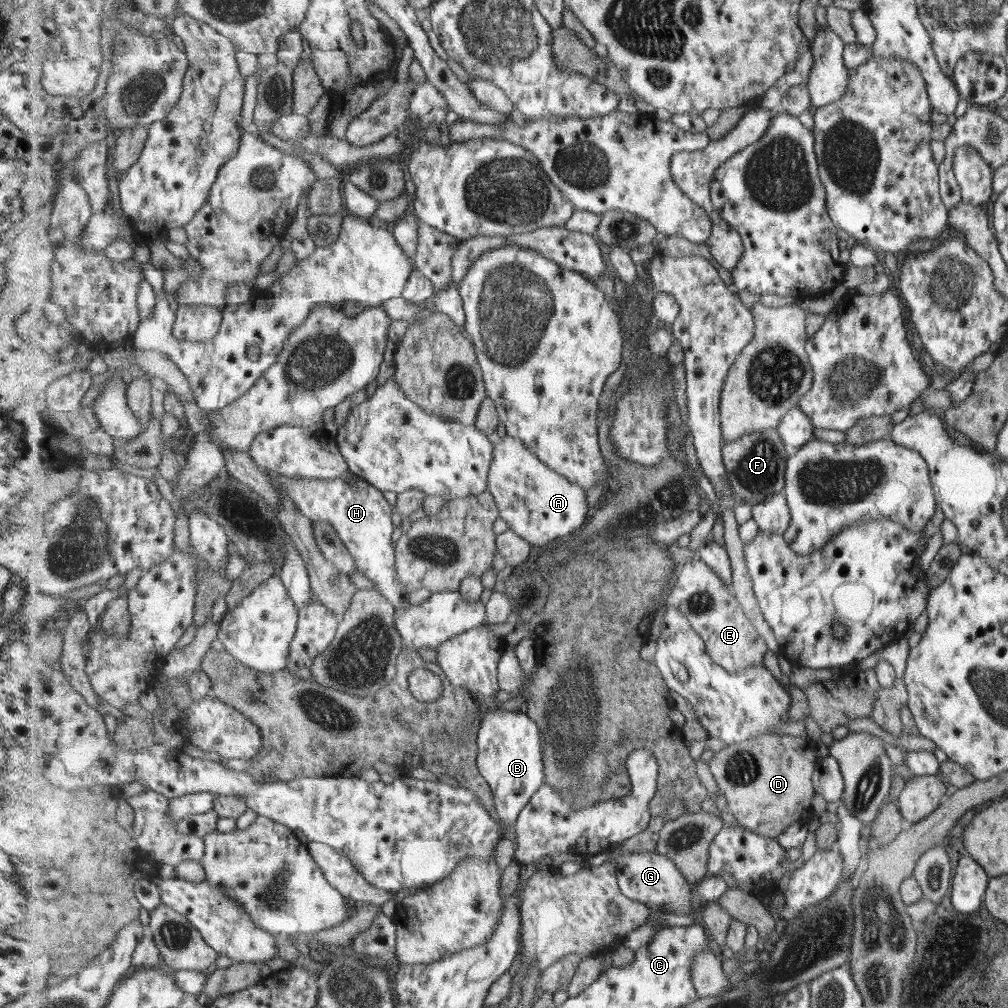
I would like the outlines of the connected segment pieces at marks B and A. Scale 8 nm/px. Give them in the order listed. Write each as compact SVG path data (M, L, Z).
M503 709L489 711L483 717L478 730L477 764L495 796L496 818L501 826L503 840L505 830L516 824L521 811L545 782L543 764L543 740L541 728L528 713L508 712Z
M505 434L504 437L495 439L494 446L493 462L488 476L488 490L493 493L500 508L500 517L508 523L509 528L515 530L519 536L523 536L536 550L543 550L549 544L554 544L561 538L567 538L583 528L583 524L590 518L589 500L583 486L553 470L545 464L545 461L541 461L519 437Z

